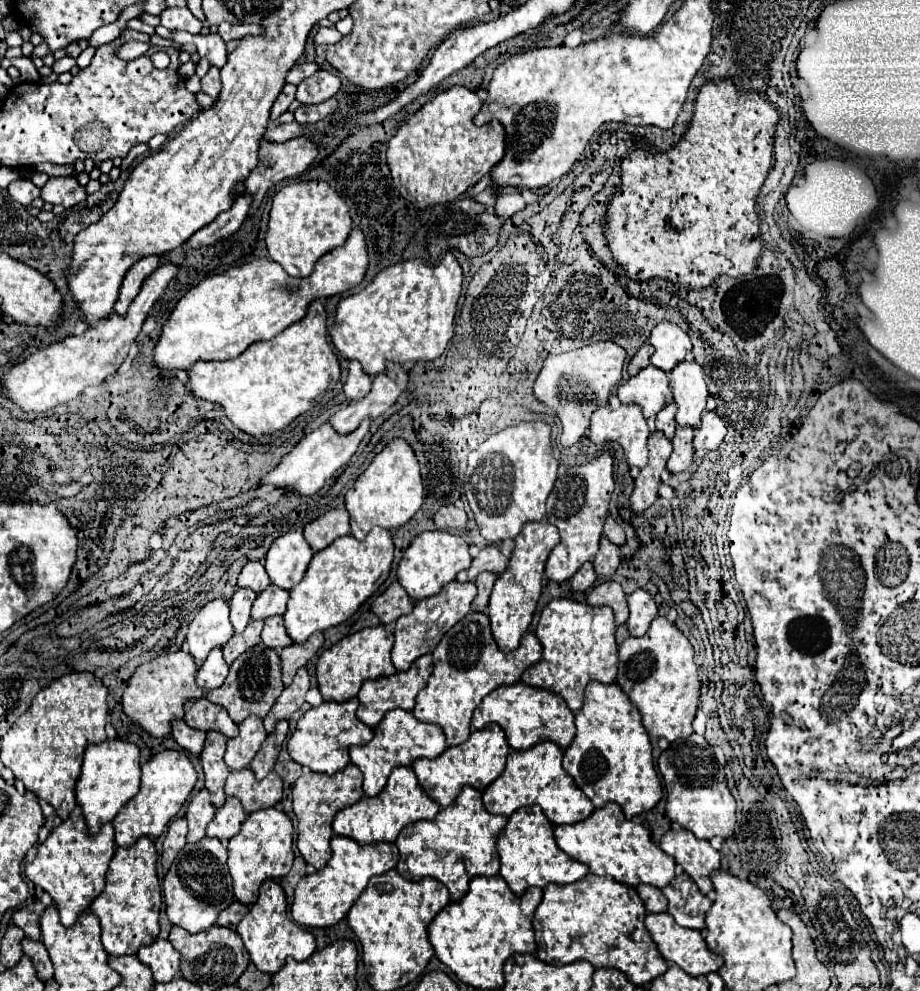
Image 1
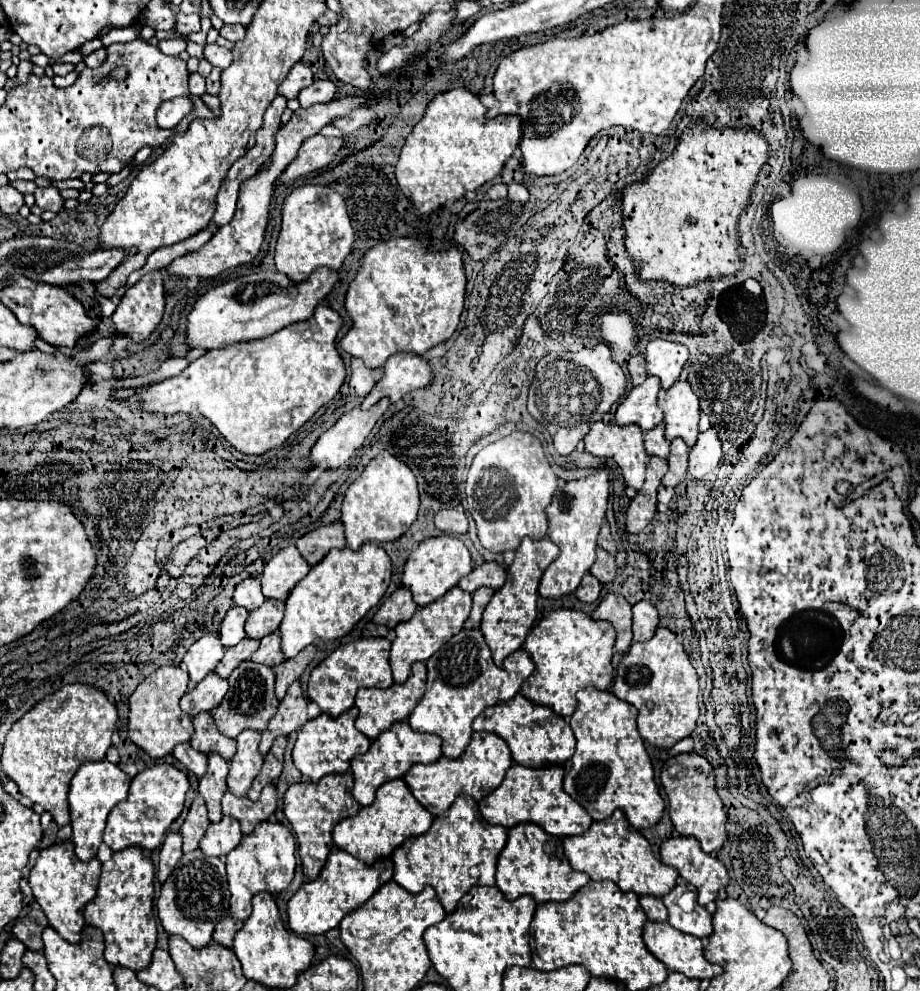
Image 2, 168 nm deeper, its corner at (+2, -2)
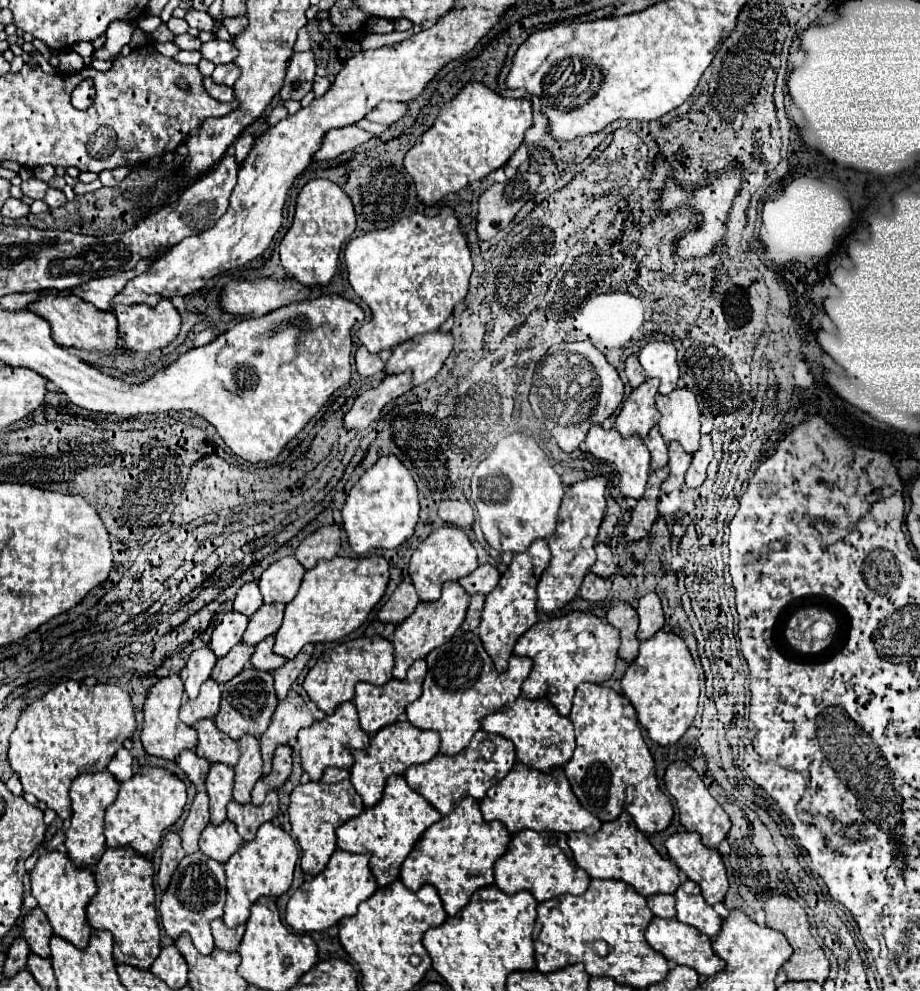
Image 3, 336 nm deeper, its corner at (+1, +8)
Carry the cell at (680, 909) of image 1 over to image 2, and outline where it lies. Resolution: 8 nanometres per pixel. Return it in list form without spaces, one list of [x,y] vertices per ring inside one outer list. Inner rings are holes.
[[[668,895],[664,897],[664,903],[668,907],[668,923],[678,929],[678,931],[684,931],[688,935],[694,935],[694,937],[708,937],[712,933],[712,915],[702,907],[702,905],[696,905],[690,913],[682,911],[680,905],[676,903],[676,895]]]

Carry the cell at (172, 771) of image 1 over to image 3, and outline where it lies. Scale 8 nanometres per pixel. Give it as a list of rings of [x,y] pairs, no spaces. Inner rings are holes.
[[[141,767],[131,779],[121,783],[117,799],[105,813],[105,839],[107,847],[129,845],[137,853],[153,853],[167,833],[167,829],[179,819],[187,803],[185,783],[163,767]]]

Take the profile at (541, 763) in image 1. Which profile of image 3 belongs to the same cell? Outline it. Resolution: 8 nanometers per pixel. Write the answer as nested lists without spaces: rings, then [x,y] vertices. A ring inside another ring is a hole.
[[[515,763],[509,775],[501,783],[497,783],[493,789],[487,791],[487,795],[481,799],[481,813],[485,821],[501,821],[511,833],[517,833],[521,829],[533,829],[533,831],[581,831],[581,833],[595,833],[601,827],[601,821],[577,803],[577,797],[573,795],[569,783],[565,781],[565,775],[557,775],[559,769],[553,769],[551,773],[541,773],[529,769],[529,765]]]

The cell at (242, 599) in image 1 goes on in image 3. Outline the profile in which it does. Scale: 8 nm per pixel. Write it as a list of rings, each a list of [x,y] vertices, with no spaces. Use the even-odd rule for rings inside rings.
[[[229,611],[223,615],[223,621],[215,627],[209,643],[217,657],[227,655],[229,649],[241,641],[247,627],[247,619],[247,615],[241,615],[237,611]]]

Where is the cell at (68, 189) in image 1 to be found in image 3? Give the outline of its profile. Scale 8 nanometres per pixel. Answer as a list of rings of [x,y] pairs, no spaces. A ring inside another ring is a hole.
[[[31,177],[29,181],[23,181],[23,183],[21,183],[21,189],[23,189],[23,193],[29,195],[31,199],[43,199],[45,193],[47,193],[47,189],[49,189],[49,185],[47,185],[45,181],[37,179],[37,177]]]

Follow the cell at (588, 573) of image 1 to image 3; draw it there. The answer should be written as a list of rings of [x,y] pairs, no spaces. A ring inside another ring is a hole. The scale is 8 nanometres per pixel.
[[[587,573],[583,579],[583,585],[579,589],[579,595],[587,601],[601,601],[607,597],[611,589],[611,581],[605,577],[599,577],[595,573]]]

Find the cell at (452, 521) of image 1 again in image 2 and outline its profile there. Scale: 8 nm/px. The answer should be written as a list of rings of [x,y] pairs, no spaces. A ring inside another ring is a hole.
[[[446,509],[436,513],[436,527],[448,535],[464,535],[468,531],[468,519],[458,509]]]

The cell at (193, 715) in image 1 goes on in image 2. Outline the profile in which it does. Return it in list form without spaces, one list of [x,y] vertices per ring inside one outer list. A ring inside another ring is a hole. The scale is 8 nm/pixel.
[[[202,713],[200,717],[194,717],[192,723],[194,723],[194,735],[190,739],[190,745],[196,751],[200,751],[204,755],[218,753],[226,761],[232,761],[232,757],[236,753],[236,741],[224,737],[216,729],[216,723],[212,721],[210,713]]]

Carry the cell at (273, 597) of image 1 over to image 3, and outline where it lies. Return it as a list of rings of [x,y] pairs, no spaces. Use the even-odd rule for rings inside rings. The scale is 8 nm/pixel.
[[[263,603],[251,617],[243,641],[247,645],[257,645],[267,635],[275,635],[283,621],[283,607],[281,603]]]

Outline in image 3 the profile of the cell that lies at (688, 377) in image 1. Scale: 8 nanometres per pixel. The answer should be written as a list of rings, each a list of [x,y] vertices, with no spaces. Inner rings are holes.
[[[677,387],[669,395],[657,395],[657,409],[661,413],[659,431],[665,441],[679,441],[687,453],[699,449],[701,411],[689,387]]]

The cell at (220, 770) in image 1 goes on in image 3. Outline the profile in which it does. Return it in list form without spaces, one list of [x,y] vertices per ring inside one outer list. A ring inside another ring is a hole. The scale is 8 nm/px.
[[[211,763],[209,775],[205,779],[207,795],[211,799],[211,823],[225,821],[225,807],[233,799],[233,769],[225,767],[225,763]]]

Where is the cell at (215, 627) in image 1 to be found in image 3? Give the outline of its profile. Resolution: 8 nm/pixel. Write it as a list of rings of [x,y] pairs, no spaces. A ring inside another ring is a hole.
[[[201,647],[191,653],[187,665],[185,665],[185,693],[189,699],[195,699],[199,695],[199,687],[211,677],[211,669],[215,665],[217,657],[209,647]]]

